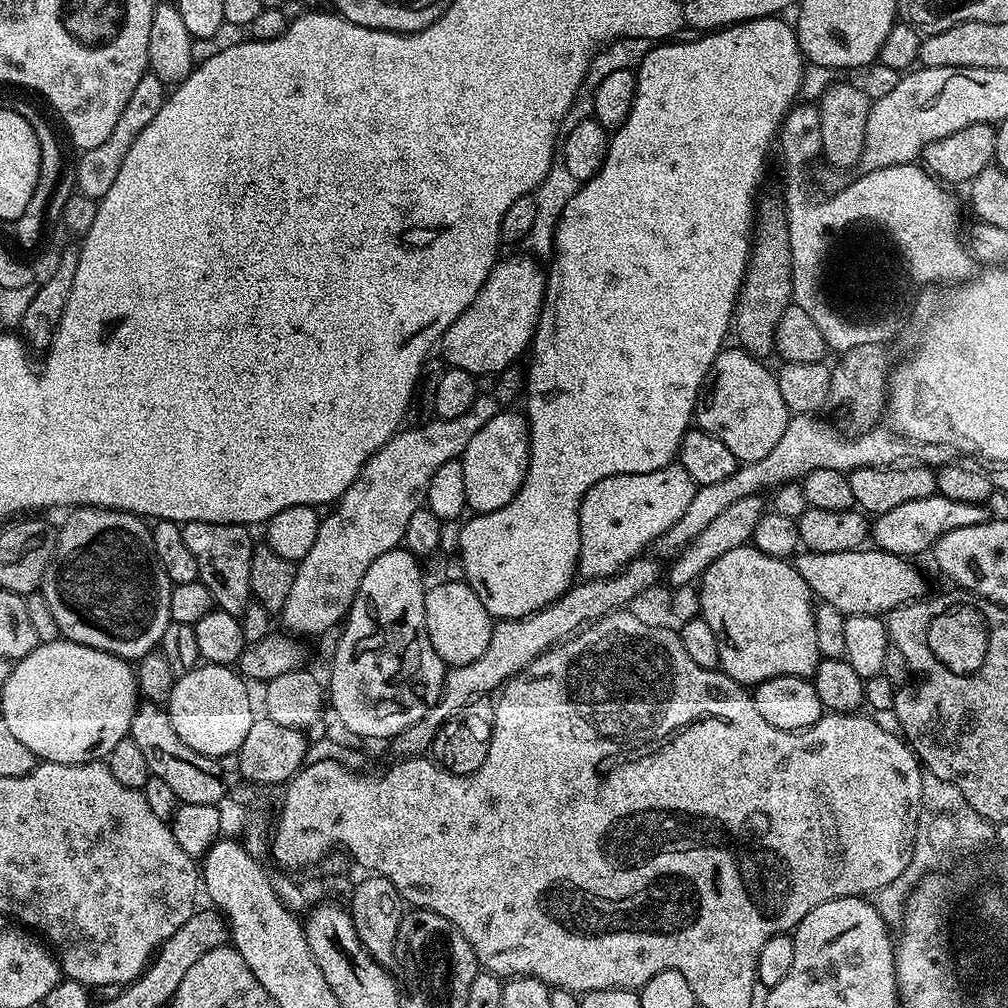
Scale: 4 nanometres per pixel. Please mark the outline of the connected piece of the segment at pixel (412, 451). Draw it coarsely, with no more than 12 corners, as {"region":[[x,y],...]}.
{"region":[[516,396],[405,427],[367,460],[296,564],[283,627],[347,617],[370,562],[404,544],[434,470]]}

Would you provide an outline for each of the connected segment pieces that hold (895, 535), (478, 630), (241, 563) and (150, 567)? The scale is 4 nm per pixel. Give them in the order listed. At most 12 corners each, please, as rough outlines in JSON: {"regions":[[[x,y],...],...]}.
{"regions":[[[939,494],[875,517],[875,547],[916,558],[942,534],[990,518]],[[465,581],[424,593],[430,642],[445,665],[474,662],[494,617]],[[189,522],[182,538],[219,611],[250,602],[243,524]],[[134,513],[59,525],[42,585],[61,637],[129,662],[172,623]]]}

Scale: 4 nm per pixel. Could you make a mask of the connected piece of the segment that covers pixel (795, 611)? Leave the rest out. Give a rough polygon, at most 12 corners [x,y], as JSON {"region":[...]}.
{"region":[[730,550],[698,581],[720,668],[815,677],[816,604],[795,563]]}

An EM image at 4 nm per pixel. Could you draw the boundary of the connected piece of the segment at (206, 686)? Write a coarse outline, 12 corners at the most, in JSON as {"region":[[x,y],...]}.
{"region":[[231,667],[177,676],[166,705],[190,750],[239,753],[254,719]]}

